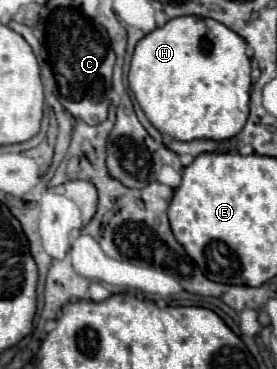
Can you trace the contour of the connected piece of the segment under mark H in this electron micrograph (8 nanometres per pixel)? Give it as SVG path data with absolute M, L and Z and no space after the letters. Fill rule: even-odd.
M182 16L144 36L134 50L128 84L150 124L174 140L226 140L236 136L248 120L252 66L246 42L212 18Z

